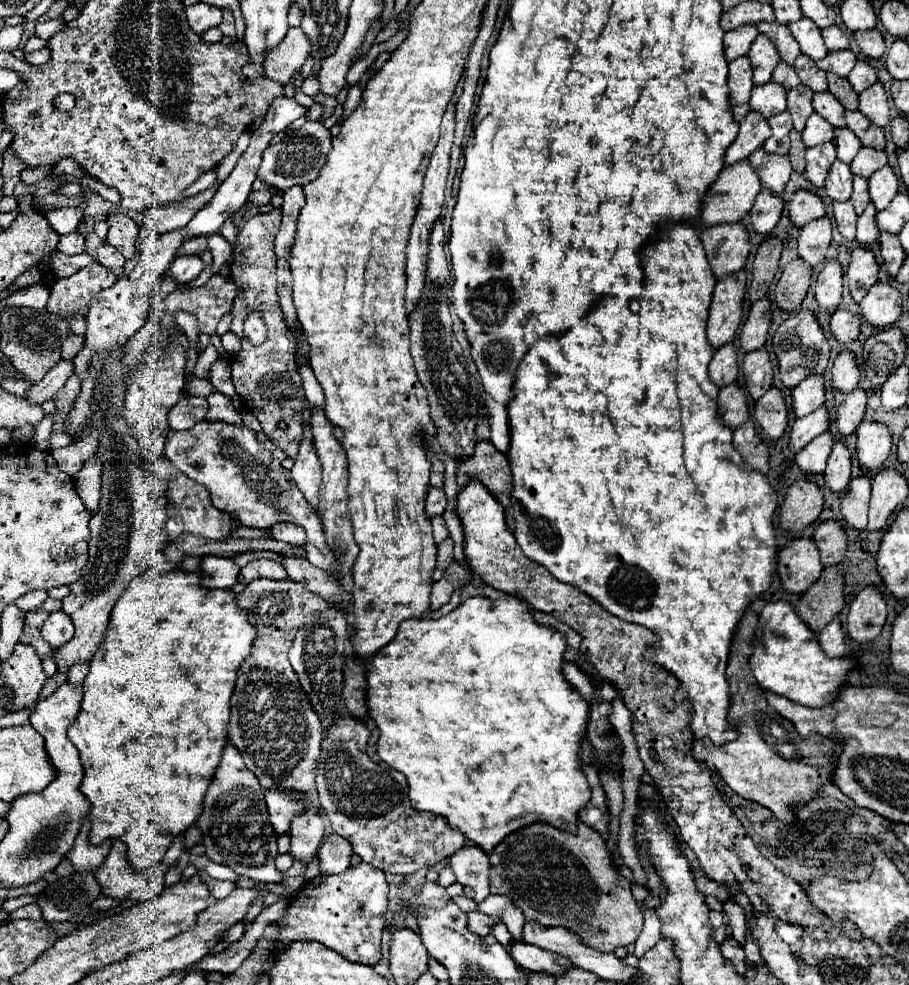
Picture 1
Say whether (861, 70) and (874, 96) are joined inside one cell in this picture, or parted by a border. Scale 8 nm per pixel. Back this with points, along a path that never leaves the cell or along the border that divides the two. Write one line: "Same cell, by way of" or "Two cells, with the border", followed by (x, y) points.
Two cells, with the border (859, 94), (862, 93), (862, 91), (868, 89), (868, 87), (874, 85), (874, 83), (876, 83), (876, 81), (878, 80)

